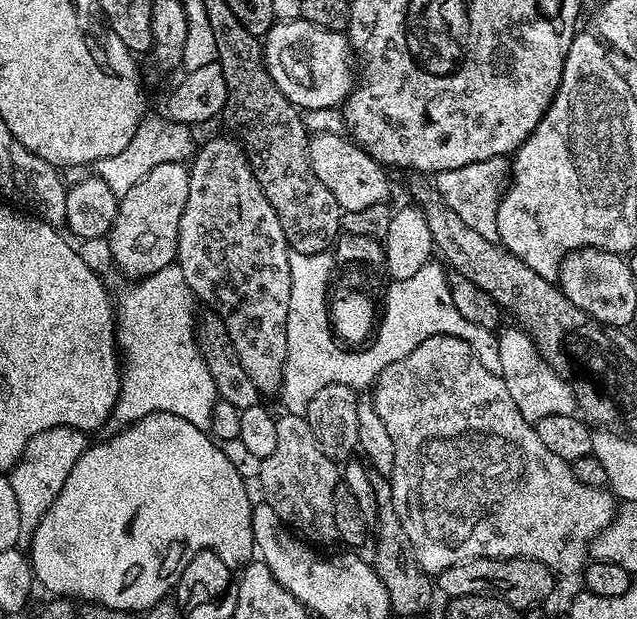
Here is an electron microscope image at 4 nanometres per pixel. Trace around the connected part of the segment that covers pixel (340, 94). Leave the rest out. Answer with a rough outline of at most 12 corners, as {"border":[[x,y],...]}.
{"border":[[277,21],[263,38],[275,87],[302,111],[355,88],[345,33]]}

